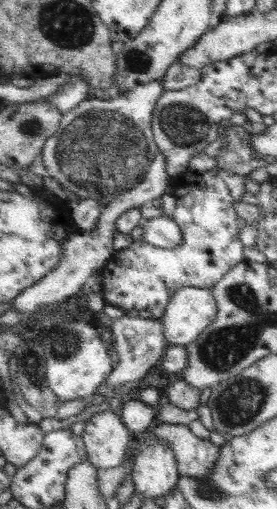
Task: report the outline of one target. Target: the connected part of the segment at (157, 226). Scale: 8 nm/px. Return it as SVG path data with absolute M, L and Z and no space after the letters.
M154 218L144 222L144 240L158 248L180 248L184 244L184 228L174 218Z

